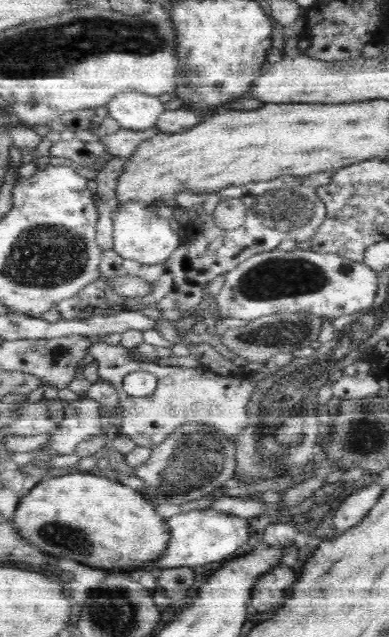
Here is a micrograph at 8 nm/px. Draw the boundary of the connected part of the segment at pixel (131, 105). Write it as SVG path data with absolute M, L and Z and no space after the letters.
M125 90L109 100L106 105L109 117L127 130L148 130L156 125L165 111L159 96Z

